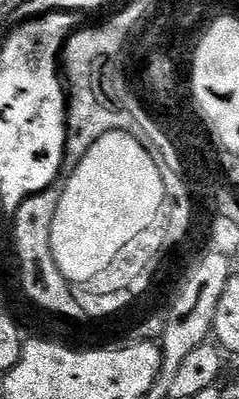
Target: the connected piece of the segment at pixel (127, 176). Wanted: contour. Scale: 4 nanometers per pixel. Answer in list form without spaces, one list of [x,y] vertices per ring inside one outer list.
[[[127,132],[103,134],[103,138],[99,138],[99,142],[95,142],[95,146],[91,146],[91,150],[87,150],[83,162],[79,162],[79,166],[75,166],[75,174],[71,174],[65,180],[63,198],[59,198],[59,210],[55,210],[55,222],[51,222],[51,250],[55,254],[55,262],[59,266],[61,276],[69,279],[70,285],[87,283],[89,278],[94,277],[93,272],[98,272],[99,269],[105,267],[109,260],[113,260],[114,253],[121,248],[121,244],[125,244],[125,240],[129,240],[129,236],[141,232],[141,228],[145,228],[145,224],[149,224],[149,220],[153,220],[153,212],[157,212],[157,204],[161,204],[161,180],[157,180],[158,170],[159,166],[155,166],[149,151],[135,138],[131,138]]]

